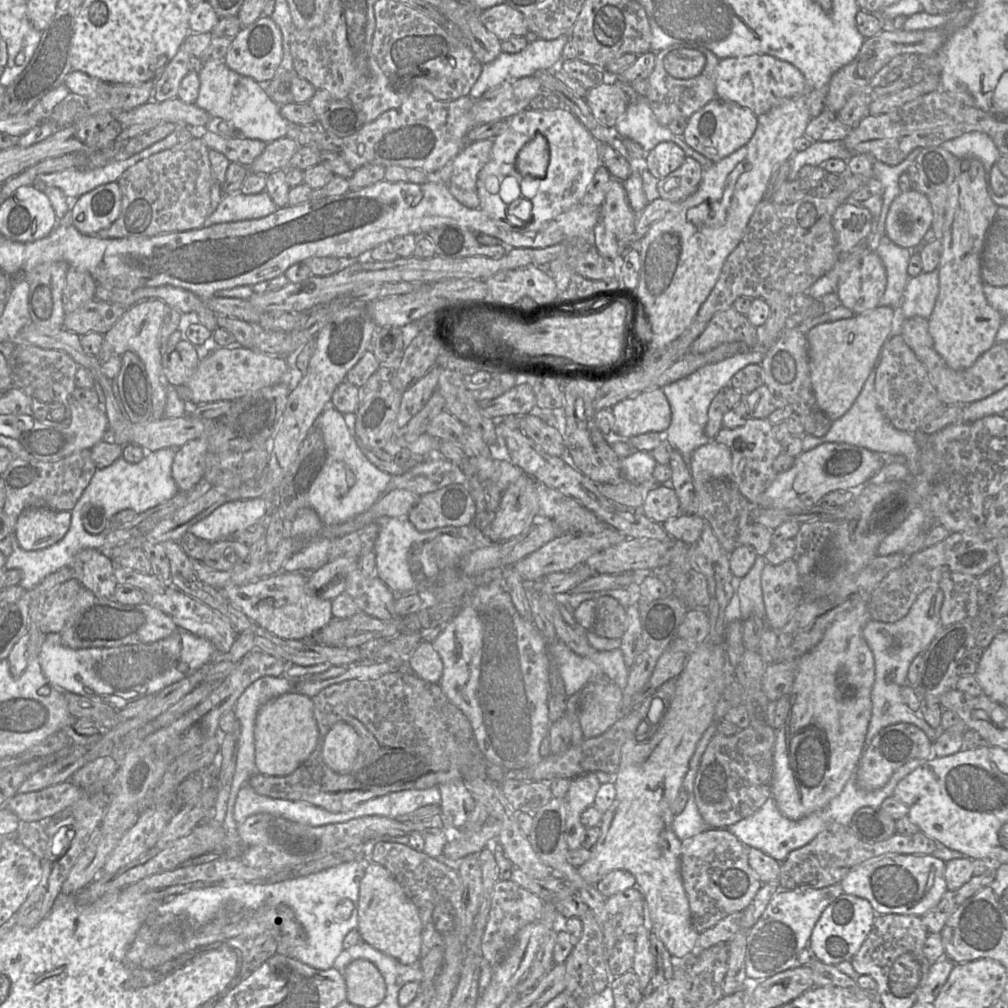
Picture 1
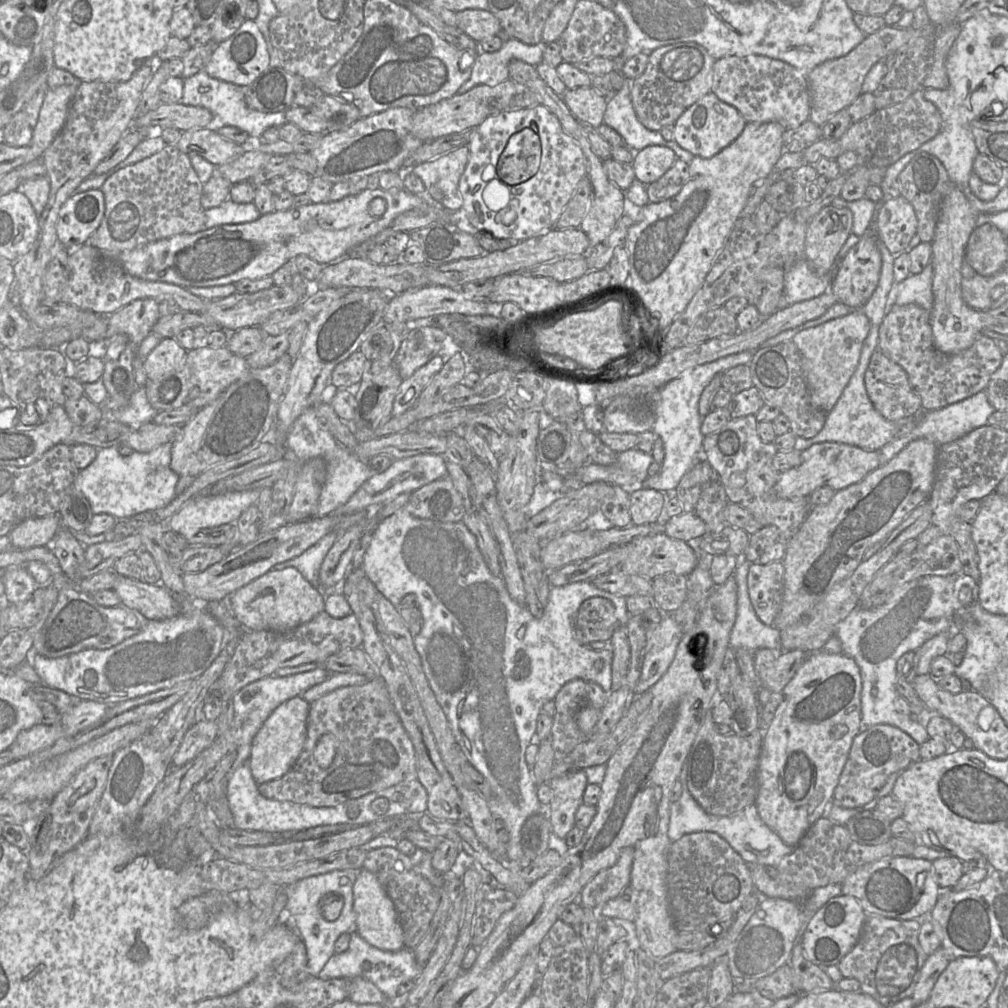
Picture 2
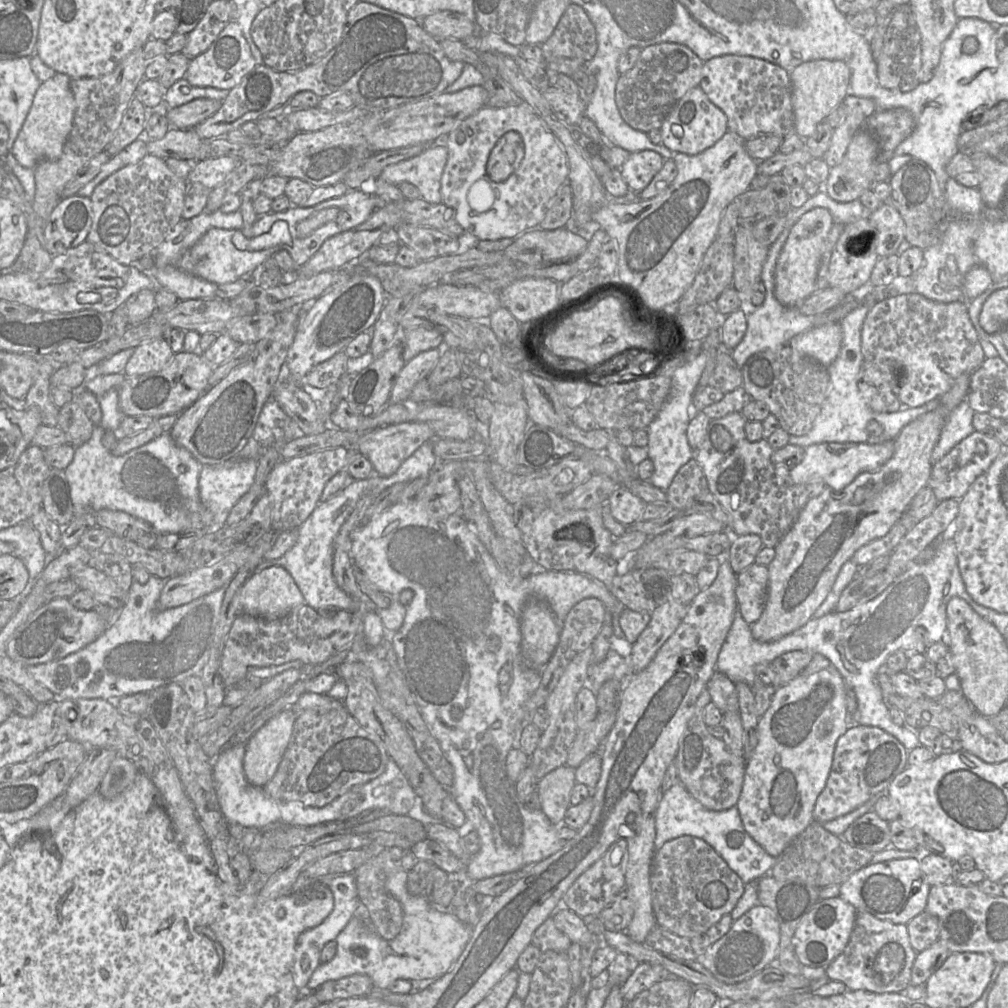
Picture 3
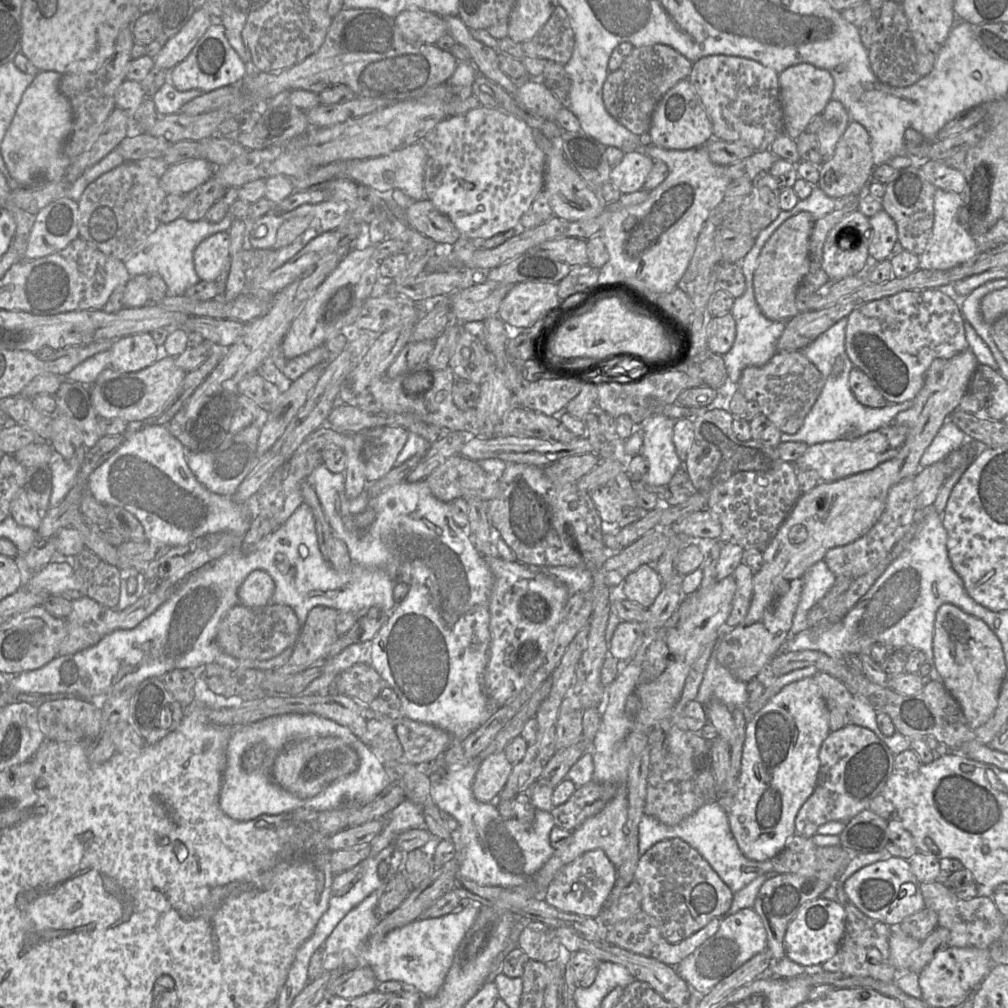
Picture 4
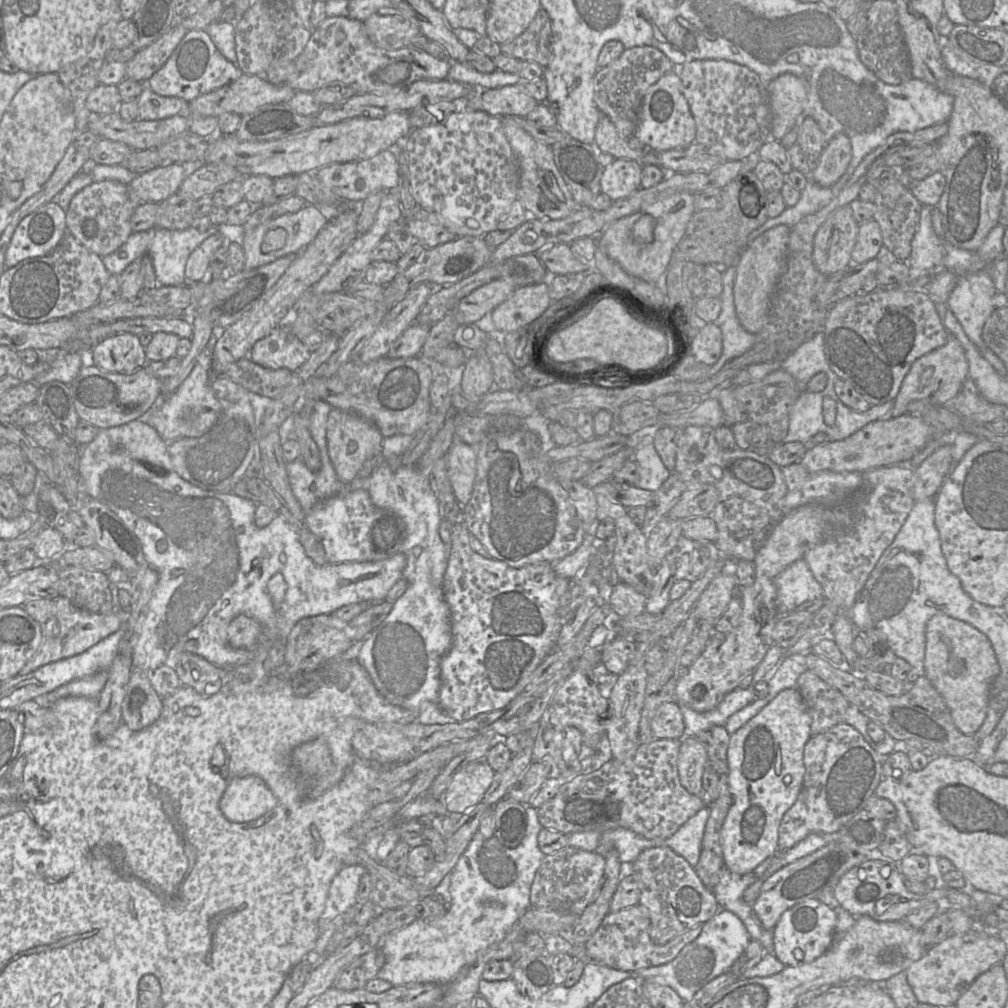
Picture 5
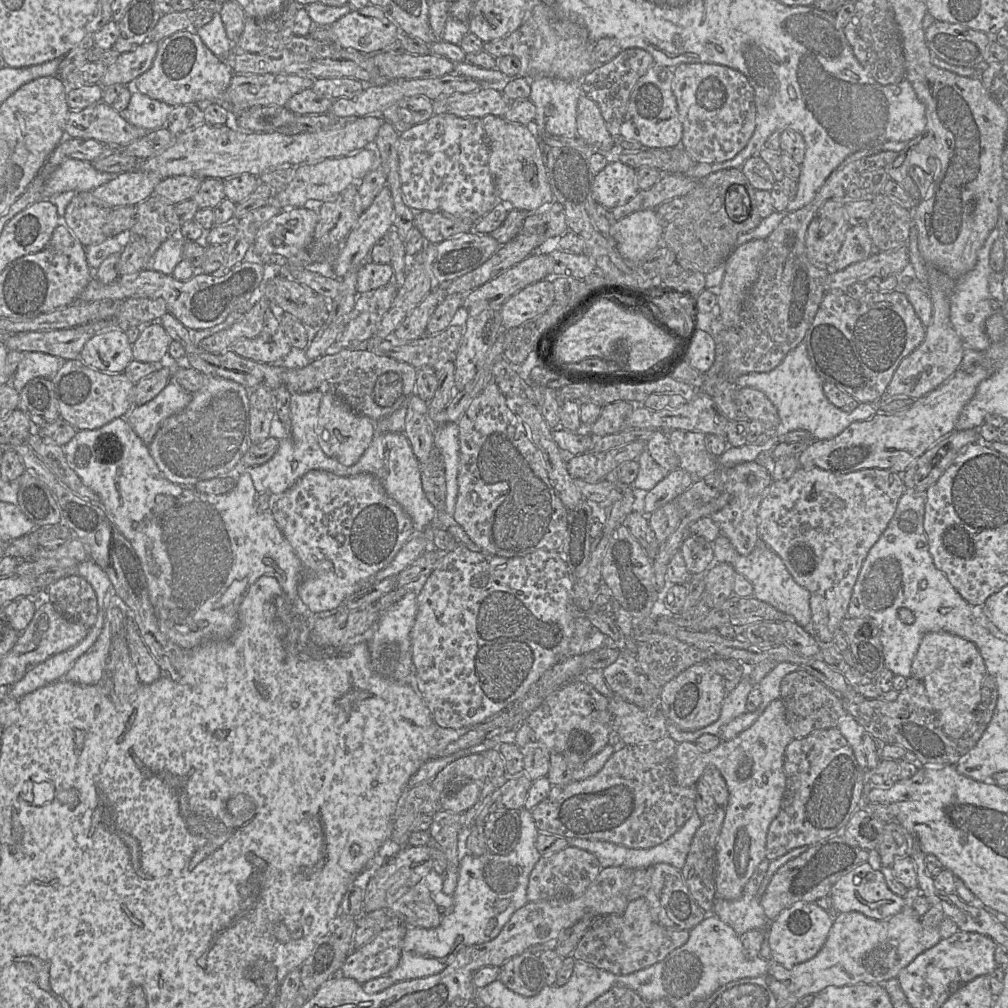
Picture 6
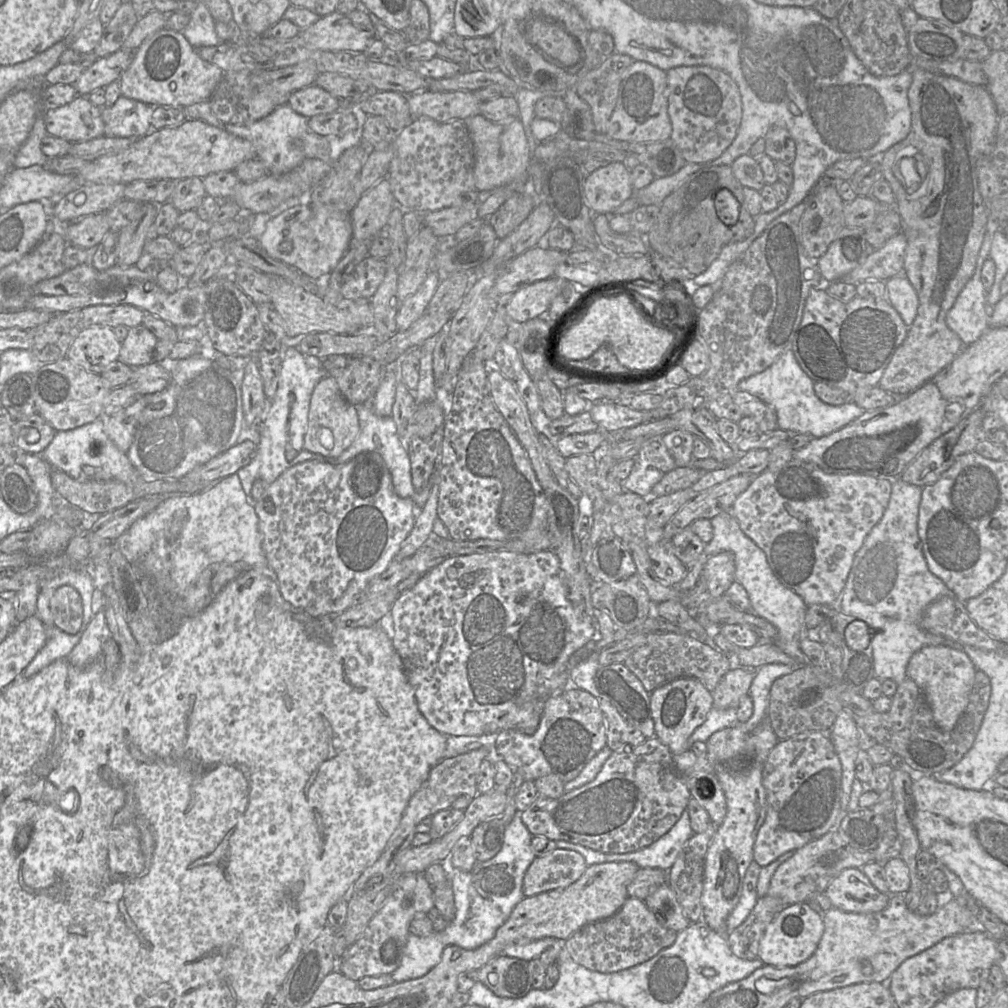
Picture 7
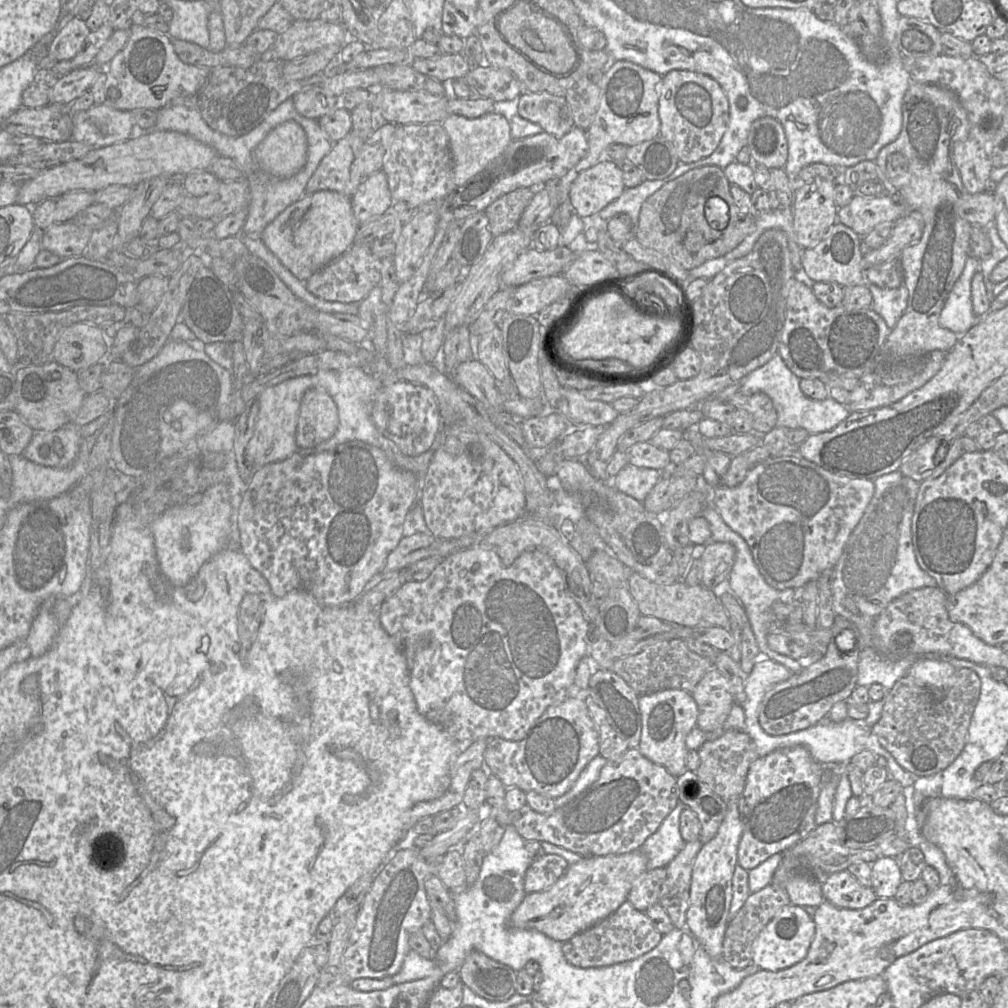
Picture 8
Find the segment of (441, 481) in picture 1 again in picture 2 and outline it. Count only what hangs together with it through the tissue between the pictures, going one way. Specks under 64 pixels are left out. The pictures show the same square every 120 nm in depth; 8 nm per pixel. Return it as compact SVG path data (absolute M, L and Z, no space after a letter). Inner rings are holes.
M419 454L394 460L384 472L373 475L352 495L352 497L331 515L347 515L366 509L370 505L384 504L403 493L413 493L417 489L448 476L444 455Z

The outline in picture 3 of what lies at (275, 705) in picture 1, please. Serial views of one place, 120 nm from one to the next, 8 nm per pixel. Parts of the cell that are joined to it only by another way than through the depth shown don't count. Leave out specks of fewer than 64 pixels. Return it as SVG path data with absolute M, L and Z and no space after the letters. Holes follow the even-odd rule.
M285 708L247 742L243 770L249 783L262 788L277 771L292 735L298 713Z

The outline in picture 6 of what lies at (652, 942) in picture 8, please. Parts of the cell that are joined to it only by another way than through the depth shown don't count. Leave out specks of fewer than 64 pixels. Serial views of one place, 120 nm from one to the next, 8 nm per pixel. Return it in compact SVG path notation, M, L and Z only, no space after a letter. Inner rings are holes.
M645 897L628 901L625 910L619 914L598 916L580 939L572 956L584 960L615 974L629 974L663 961L670 953L683 946L690 937L689 930L667 929L660 925L652 915Z

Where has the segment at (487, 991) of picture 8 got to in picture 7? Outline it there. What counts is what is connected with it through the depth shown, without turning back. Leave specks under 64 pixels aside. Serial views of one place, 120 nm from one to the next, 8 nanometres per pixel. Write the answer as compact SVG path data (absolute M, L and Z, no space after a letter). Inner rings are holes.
M499 955L478 969L479 981L498 996L523 997L532 989L528 965L526 960Z

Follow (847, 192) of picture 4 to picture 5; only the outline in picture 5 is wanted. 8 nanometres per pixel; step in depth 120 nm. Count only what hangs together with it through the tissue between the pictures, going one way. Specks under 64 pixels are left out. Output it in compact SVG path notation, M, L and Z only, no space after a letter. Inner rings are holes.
M842 133L836 134L817 159L810 179L822 187L834 185L845 174L851 161L850 139Z

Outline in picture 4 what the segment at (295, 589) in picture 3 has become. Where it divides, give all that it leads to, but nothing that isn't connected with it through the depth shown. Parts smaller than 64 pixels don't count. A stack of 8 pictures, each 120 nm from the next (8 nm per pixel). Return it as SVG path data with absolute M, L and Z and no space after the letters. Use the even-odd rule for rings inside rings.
M263 570L250 573L238 590L239 604L258 608L271 603L275 592L275 583L272 577Z

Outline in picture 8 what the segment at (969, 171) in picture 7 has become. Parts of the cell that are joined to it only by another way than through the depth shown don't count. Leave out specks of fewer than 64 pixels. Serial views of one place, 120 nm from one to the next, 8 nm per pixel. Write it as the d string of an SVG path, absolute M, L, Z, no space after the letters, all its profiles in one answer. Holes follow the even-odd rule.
M911 83L902 101L902 127L900 134L898 135L895 141L883 147L879 151L878 156L875 160L875 163L878 168L879 182L882 183L885 193L892 196L893 198L897 198L900 202L904 204L904 206L907 208L908 211L920 212L924 220L924 229L921 238L917 242L905 247L900 255L900 263L902 266L903 277L904 277L903 284L908 289L908 294L909 294L908 302L902 317L899 319L896 326L891 329L889 336L881 349L881 359L882 357L895 357L900 359L917 358L935 350L950 352L958 340L959 336L951 332L950 330L940 326L939 316L945 305L946 299L950 291L952 290L956 281L961 276L965 263L967 259L970 257L969 240L973 225L970 224L962 216L962 201L968 198L968 195L971 194L969 194L964 188L960 174L952 161L952 151L954 145L957 142L964 141L967 138L969 133L969 128L970 126L969 126L967 112L959 102L958 97L955 93L933 84Z

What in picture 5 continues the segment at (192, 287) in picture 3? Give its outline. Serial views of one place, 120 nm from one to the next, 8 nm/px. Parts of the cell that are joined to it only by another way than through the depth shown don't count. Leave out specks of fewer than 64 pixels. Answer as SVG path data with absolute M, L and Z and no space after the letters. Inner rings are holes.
M221 224L216 226L211 226L208 230L204 232L201 232L191 226L184 230L152 228L141 232L133 232L121 247L119 247L113 253L103 256L102 261L110 274L120 275L131 262L133 262L136 259L142 258L144 255L147 254L152 259L156 279L159 286L164 286L164 285L171 286L171 285L182 285L182 284L188 285L188 281L193 281L193 280L187 280L185 277L185 266L190 254L194 251L196 247L198 247L202 243L202 241L204 241L205 239L207 239L217 231L219 231L220 226Z

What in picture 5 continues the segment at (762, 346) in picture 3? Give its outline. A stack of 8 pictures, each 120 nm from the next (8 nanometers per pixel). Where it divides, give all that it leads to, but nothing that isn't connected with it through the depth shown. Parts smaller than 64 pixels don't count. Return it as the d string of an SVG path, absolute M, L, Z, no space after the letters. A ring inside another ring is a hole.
M736 265L723 272L723 290L720 294L721 312L715 323L722 332L723 350L719 360L710 367L710 375L718 373L729 361L742 356L756 344L756 335L747 332L736 314L733 287L736 278Z

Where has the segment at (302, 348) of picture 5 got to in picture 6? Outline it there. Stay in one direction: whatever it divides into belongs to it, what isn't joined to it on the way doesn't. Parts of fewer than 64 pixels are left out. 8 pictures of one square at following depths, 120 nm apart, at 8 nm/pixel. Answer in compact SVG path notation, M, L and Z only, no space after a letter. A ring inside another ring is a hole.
M268 310L262 331L256 337L234 342L230 350L256 362L272 364L282 362L292 348L278 318Z

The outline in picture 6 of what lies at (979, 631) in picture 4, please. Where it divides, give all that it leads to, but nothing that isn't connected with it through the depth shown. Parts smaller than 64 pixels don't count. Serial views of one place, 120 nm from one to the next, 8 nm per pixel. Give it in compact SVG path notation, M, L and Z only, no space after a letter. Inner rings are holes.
M947 632L926 633L911 666L911 677L924 684L929 701L939 716L942 730L951 739L960 738L970 727L986 675L987 669L977 646Z

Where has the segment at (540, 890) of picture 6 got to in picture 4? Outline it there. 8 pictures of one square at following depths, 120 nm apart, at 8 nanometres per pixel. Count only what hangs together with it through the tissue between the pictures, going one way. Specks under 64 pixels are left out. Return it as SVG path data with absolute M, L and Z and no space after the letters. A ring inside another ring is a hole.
M603 850L587 851L557 872L543 899L562 911L597 917L606 906L615 885L616 876L617 868Z

